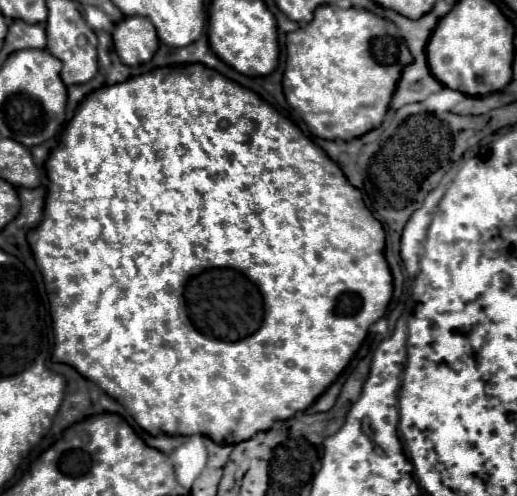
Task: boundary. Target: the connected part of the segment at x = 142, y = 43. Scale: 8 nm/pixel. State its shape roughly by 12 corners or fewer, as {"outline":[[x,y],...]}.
{"outline":[[142,16],[120,20],[112,38],[128,66],[150,62],[160,46]]}

